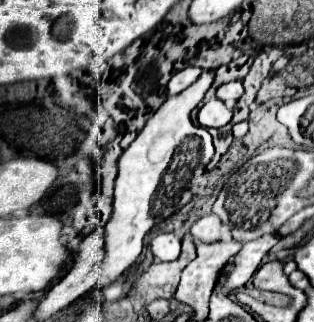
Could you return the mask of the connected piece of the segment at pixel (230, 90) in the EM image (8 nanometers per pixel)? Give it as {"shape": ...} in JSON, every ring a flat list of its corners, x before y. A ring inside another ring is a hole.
{"shape":[[228,82,228,84,222,84,218,90,216,90,216,98,220,98,228,108,234,108,234,104,240,100,240,96,244,94,244,86,242,82]]}

